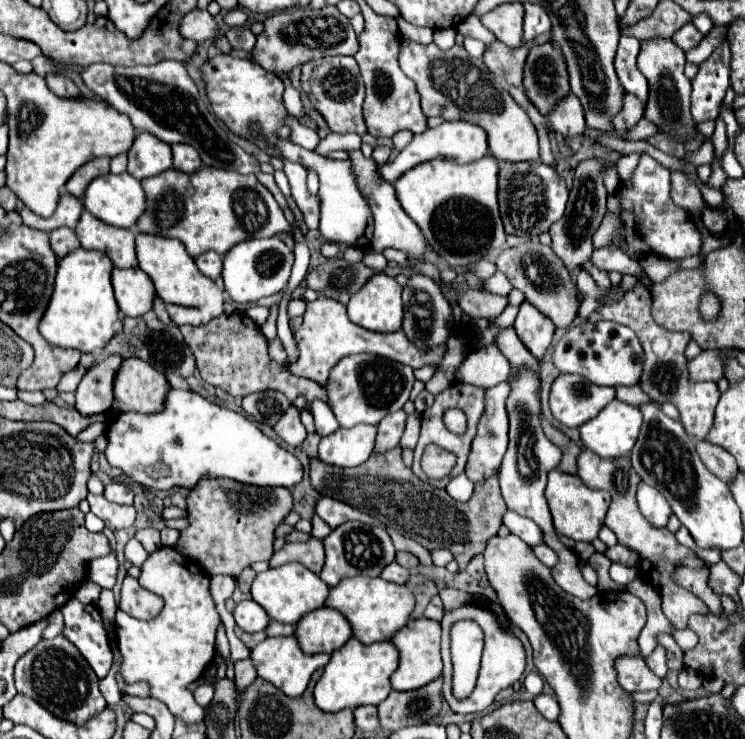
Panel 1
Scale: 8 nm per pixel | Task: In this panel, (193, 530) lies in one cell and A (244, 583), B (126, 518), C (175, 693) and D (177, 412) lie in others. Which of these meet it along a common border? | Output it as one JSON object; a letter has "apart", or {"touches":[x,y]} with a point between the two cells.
{"A":{"touches":[241,572]},"B":"apart","C":{"touches":[193,560]},"D":{"touches":[241,482]}}

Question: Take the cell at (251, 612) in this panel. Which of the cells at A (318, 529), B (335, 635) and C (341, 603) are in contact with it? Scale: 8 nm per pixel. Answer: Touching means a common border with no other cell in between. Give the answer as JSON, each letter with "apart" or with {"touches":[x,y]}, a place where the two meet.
{"A":"apart","B":"apart","C":"apart"}

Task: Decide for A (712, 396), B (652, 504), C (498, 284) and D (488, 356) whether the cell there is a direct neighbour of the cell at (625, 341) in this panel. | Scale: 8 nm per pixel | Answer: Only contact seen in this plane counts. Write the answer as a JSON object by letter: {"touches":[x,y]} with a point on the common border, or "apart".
{"A":{"touches":[633,332]},"B":"apart","C":"apart","D":"apart"}

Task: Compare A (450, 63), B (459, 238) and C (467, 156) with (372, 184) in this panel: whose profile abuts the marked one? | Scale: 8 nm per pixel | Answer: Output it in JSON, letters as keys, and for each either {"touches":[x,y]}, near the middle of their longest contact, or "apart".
{"A":"apart","B":{"touches":[407,214]},"C":{"touches":[381,178]}}

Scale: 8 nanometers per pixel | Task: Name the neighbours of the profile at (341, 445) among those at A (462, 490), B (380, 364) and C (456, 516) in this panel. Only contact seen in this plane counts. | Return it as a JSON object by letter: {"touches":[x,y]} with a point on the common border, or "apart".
{"A":"apart","B":{"touches":[358,424]},"C":{"touches":[342,466]}}

